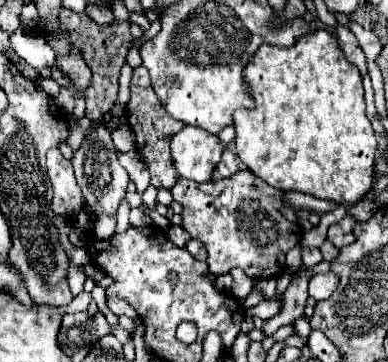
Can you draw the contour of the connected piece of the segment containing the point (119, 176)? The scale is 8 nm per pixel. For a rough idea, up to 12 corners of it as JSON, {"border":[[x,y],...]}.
{"border":[[106,127],[72,157],[86,207],[116,215],[130,177]]}

